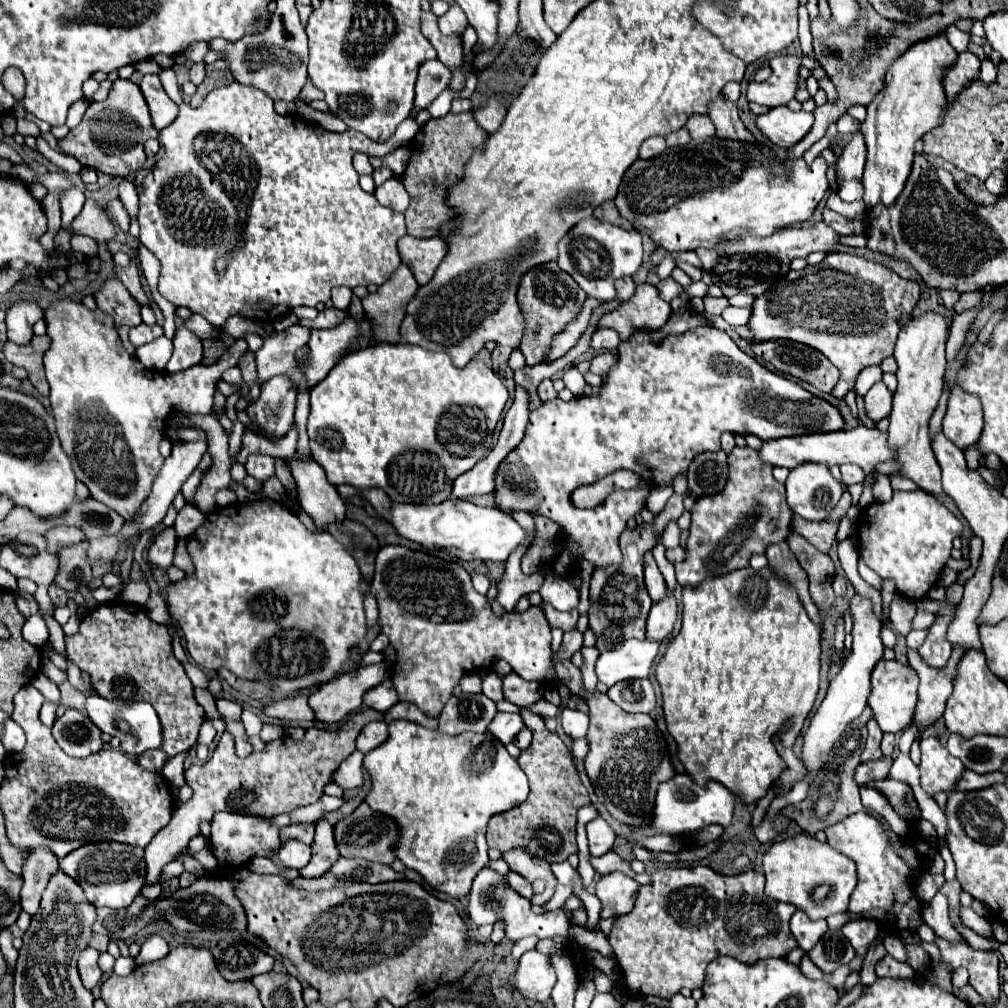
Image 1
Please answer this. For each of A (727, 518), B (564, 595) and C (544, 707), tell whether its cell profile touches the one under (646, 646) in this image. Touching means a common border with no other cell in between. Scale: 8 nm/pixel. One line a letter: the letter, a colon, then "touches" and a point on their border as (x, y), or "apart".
A: apart
B: apart
C: apart

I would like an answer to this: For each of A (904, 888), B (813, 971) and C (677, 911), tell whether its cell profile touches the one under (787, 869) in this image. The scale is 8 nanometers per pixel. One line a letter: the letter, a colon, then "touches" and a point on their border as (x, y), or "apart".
A: touches (855, 869)
B: apart
C: touches (772, 896)

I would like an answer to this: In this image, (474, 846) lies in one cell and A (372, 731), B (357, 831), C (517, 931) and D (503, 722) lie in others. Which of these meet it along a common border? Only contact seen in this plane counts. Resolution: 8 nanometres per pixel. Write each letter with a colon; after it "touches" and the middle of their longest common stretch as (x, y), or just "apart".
A: touches (382, 743)
B: touches (390, 818)
C: touches (473, 878)
D: touches (496, 738)

